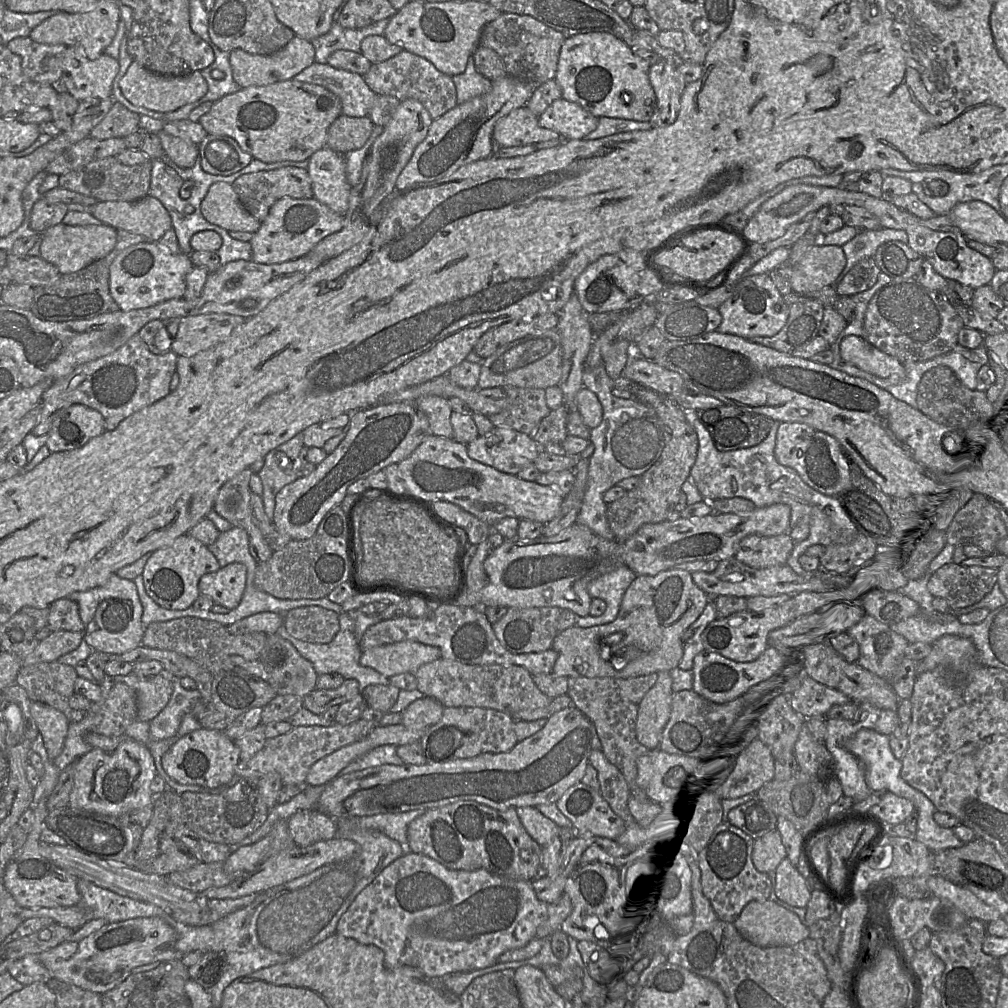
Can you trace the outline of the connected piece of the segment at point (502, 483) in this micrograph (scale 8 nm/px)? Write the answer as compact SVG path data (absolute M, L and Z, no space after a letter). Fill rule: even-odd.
M428 435L410 456L398 463L407 493L431 501L448 501L493 527L506 517L546 524L560 511L564 498L551 486L526 481L469 457L467 444Z

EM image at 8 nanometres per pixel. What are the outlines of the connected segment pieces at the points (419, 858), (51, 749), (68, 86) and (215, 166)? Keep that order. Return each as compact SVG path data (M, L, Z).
M406 852L387 866L372 883L362 890L340 918L336 932L344 937L352 938L360 944L375 945L380 948L384 952L384 966L387 969L411 966L419 969L428 977L441 978L451 973L469 972L497 964L498 958L504 952L528 944L536 936L538 927L546 920L547 915L548 904L537 898L531 881L507 879L483 868L473 871L453 870L426 855Z
M31 701L30 713L42 735L50 760L54 760L63 750L70 720L47 704Z
M65 47L58 87L78 101L111 98L112 84L119 69L118 60L105 53L90 60L80 49Z
M208 134L198 148L202 169L212 175L229 176L245 168L253 159L228 136Z

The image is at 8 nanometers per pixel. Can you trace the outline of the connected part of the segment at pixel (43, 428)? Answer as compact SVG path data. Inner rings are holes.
M138 334L132 336L114 352L85 362L63 379L53 381L42 395L39 419L31 433L35 436L47 434L56 414L73 404L83 404L97 410L105 420L105 430L114 430L123 419L170 393L170 381L176 371L177 358L178 355L171 350L161 355L154 354Z

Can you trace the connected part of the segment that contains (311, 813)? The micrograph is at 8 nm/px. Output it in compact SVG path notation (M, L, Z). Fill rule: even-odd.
M318 809L297 811L288 819L289 832L299 846L330 840L338 834L337 821Z

